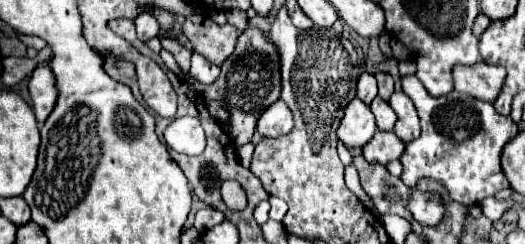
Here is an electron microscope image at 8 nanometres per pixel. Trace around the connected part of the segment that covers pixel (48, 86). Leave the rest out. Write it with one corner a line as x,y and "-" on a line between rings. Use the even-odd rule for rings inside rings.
46,62
36,66
36,70
30,76
28,88
30,88
30,98
32,98
34,112
36,112
36,120
38,124
42,124
52,112
56,96
58,96
54,88
54,74

